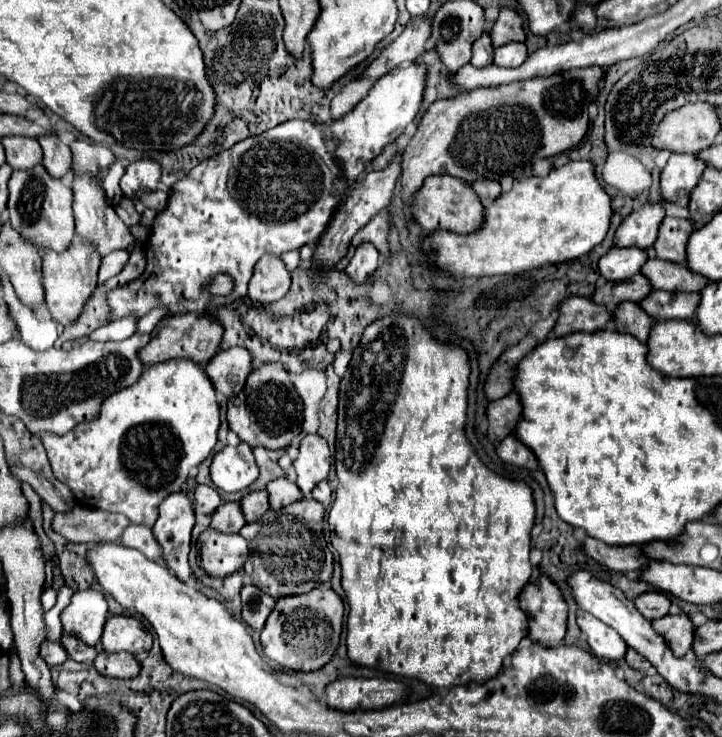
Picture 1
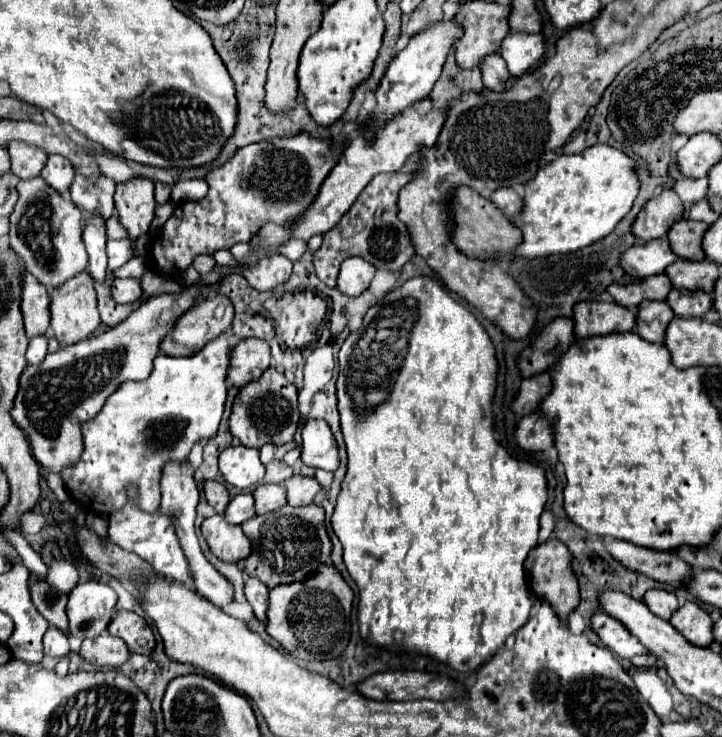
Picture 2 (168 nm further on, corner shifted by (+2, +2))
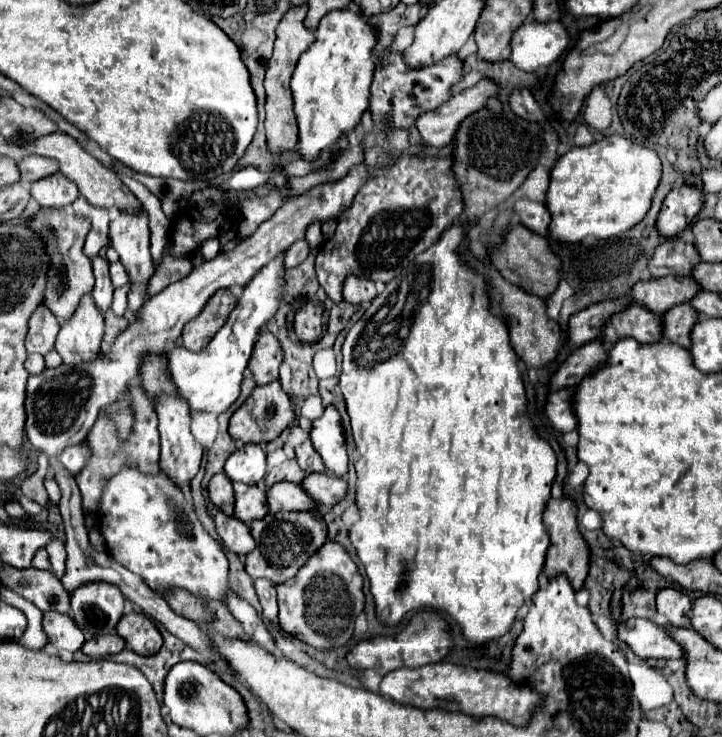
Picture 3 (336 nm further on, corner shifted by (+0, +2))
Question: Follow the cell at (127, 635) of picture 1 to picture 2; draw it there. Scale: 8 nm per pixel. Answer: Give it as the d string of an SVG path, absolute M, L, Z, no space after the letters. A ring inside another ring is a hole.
M117 612L107 630L111 636L125 640L129 652L133 654L151 654L155 648L155 638L149 624L135 612Z

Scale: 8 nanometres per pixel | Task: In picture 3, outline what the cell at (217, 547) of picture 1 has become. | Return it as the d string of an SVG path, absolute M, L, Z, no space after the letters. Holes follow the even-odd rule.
M219 510L215 514L215 526L227 550L235 554L249 554L255 548L255 540L251 538L249 526L245 522L239 522L235 516L227 516Z

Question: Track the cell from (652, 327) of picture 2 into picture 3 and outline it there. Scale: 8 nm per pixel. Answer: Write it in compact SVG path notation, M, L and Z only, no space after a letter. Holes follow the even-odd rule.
M679 304L663 316L663 336L683 348L691 348L691 330L699 314L691 304Z

